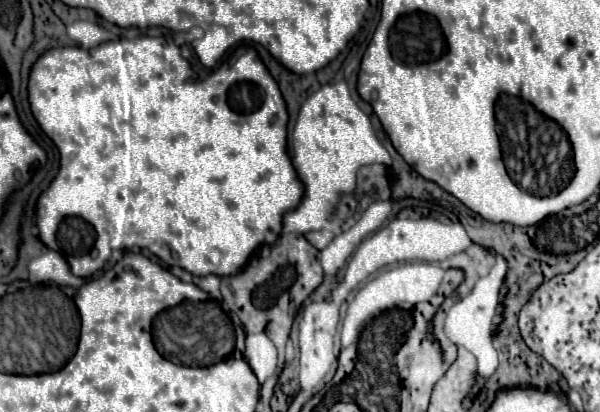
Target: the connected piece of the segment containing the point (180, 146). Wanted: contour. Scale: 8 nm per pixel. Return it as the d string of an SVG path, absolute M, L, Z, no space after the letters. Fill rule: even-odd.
M142 35L134 39L119 39L116 42L104 42L90 50L76 48L76 46L52 48L52 50L44 52L30 70L28 102L30 102L32 116L40 124L42 132L56 144L56 148L60 152L58 174L54 176L50 186L38 198L38 208L36 208L38 238L50 250L64 254L74 276L80 276L80 278L92 276L94 272L100 271L114 250L124 250L130 246L138 246L138 248L142 246L142 248L150 250L152 254L156 254L160 260L164 260L168 266L180 266L196 276L236 274L246 264L246 260L250 258L250 254L256 248L260 248L264 244L272 244L278 238L280 220L282 220L284 212L296 208L296 204L300 202L300 180L296 180L296 172L292 172L292 162L288 160L288 152L286 152L286 124L288 124L286 104L282 100L278 84L274 82L274 78L270 76L270 72L264 68L262 60L250 46L238 46L220 64L220 68L212 70L212 74L206 74L204 80L192 72L190 64L182 58L180 49L173 42L164 40L163 37ZM84 80L88 80L88 88L80 88L80 84L84 84Z

